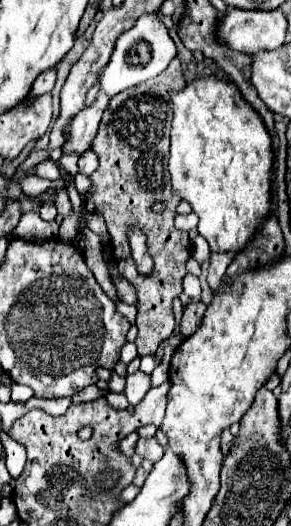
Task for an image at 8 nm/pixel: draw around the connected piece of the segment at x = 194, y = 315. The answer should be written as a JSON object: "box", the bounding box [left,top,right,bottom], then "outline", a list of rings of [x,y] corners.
{"box":[179,302,207,338],"outline":[[[189,302],[187,310],[183,312],[183,318],[181,318],[181,328],[179,328],[181,338],[189,338],[191,334],[197,332],[205,308],[207,308],[207,306],[205,306],[203,302]]]}

